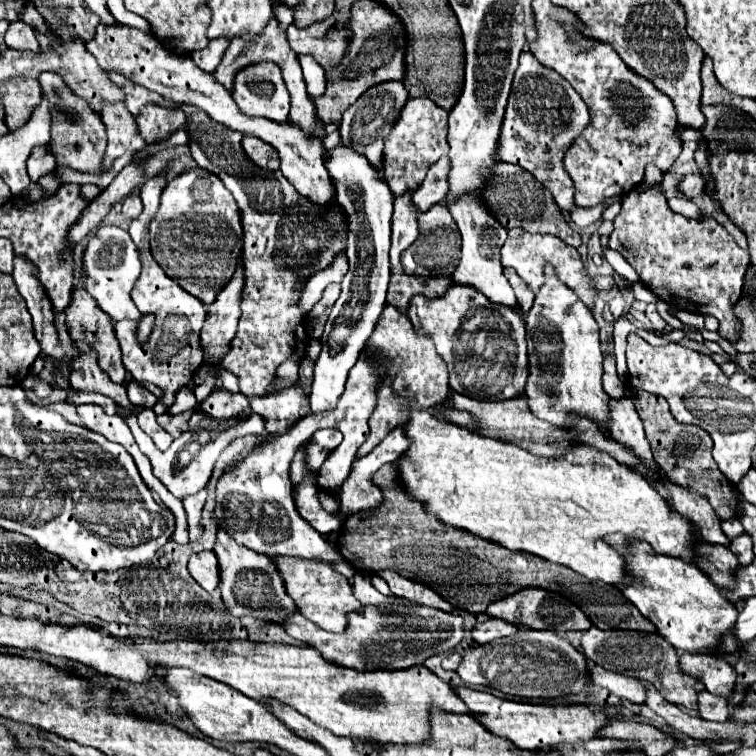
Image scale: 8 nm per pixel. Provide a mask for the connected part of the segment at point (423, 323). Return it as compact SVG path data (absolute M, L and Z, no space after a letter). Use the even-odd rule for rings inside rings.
M451 285L443 297L427 301L427 297L413 297L407 309L411 323L429 333L435 341L437 353L449 367L449 385L457 393L469 397L507 399L519 395L527 377L527 329L521 309L491 305L477 289L465 285ZM483 311L487 323L473 331L473 315Z

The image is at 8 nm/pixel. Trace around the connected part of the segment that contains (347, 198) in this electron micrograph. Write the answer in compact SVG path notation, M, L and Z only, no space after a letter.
M335 147L327 163L329 177L337 185L337 201L349 221L347 259L349 269L341 281L341 295L333 305L333 311L325 323L321 337L323 351L315 363L315 379L311 385L311 409L313 413L335 407L339 395L345 389L347 373L357 363L365 341L373 333L383 307L385 293L391 279L389 245L391 245L391 215L393 197L385 179L369 165L369 161L347 147Z

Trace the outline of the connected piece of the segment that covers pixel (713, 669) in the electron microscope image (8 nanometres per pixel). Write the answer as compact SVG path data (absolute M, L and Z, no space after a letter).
M679 655L679 667L685 673L691 673L691 677L699 677L703 681L705 689L709 693L715 693L719 697L729 697L729 691L735 683L735 669L723 661L723 659L711 659L703 655Z

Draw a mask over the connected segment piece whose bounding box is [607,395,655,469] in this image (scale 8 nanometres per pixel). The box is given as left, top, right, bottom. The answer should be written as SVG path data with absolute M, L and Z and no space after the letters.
M623 395L619 399L611 399L611 417L607 419L607 431L617 441L623 441L625 445L633 447L637 455L647 463L651 469L655 469L655 461L649 449L649 441L643 433L643 423L635 411L635 403L629 395Z

